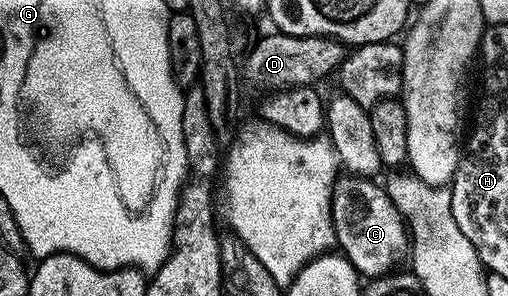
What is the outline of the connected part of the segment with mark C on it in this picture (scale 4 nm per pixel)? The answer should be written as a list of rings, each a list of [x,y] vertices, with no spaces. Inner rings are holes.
[[[340,175],[337,176],[336,181],[332,184],[332,226],[336,232],[336,245],[338,246],[339,252],[343,256],[347,257],[348,262],[356,268],[357,273],[363,275],[365,278],[371,279],[375,277],[383,277],[387,274],[389,270],[393,268],[392,264],[399,259],[400,256],[405,256],[406,250],[410,245],[409,231],[406,228],[405,220],[400,216],[400,213],[395,209],[394,203],[388,198],[387,191],[384,187],[379,184],[376,186],[377,182],[375,180],[369,179],[367,177],[358,177],[355,175]]]

